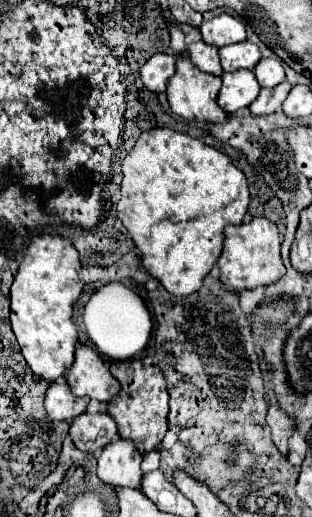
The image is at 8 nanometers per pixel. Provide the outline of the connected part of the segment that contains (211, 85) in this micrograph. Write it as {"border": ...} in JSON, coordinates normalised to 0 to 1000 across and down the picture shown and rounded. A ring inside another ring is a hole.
{"border":[[[587,104],[580,112],[567,112],[567,139],[561,147],[542,155],[542,170],[535,170],[535,193],[548,201],[548,213],[593,228],[593,232],[638,232],[638,236],[689,236],[689,240],[715,240],[721,232],[734,232],[734,221],[715,217],[696,201],[696,182],[702,182],[702,166],[708,166],[708,151],[683,147],[683,143],[657,143],[638,132],[625,132],[599,104]]]}

